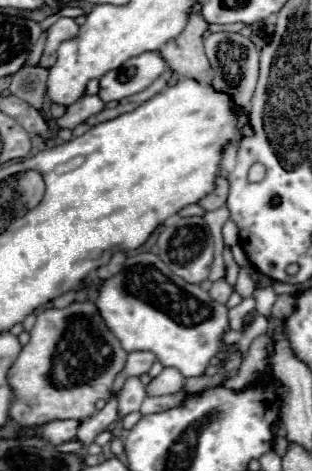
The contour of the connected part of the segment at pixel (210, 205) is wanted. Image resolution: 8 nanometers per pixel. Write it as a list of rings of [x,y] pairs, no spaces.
[[[219,176],[215,182],[217,182],[217,188],[205,200],[199,202],[205,210],[217,210],[217,208],[227,204],[227,196],[229,196],[229,182],[227,182],[227,178]]]

